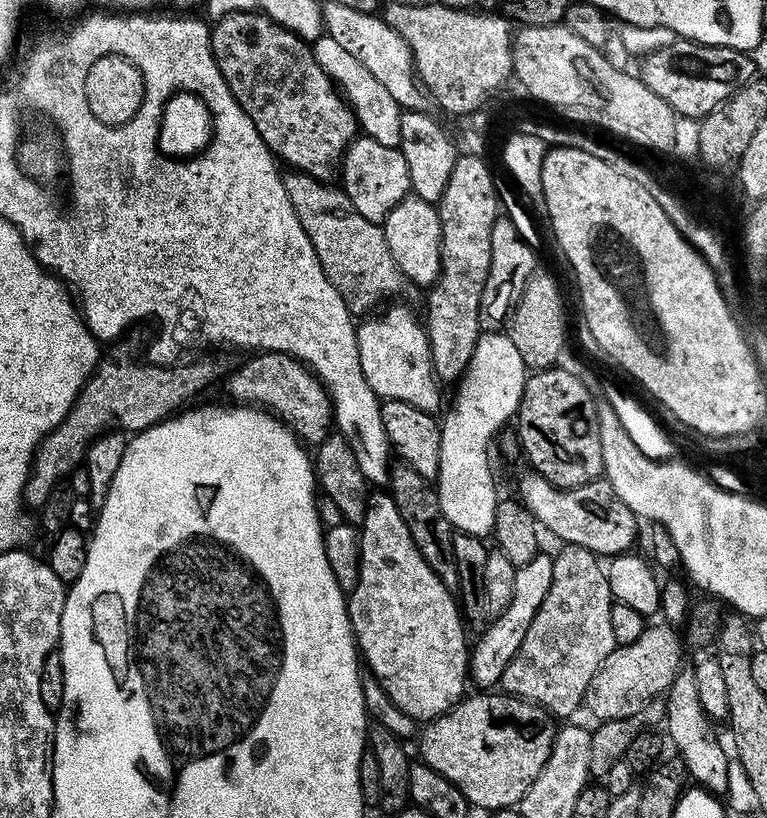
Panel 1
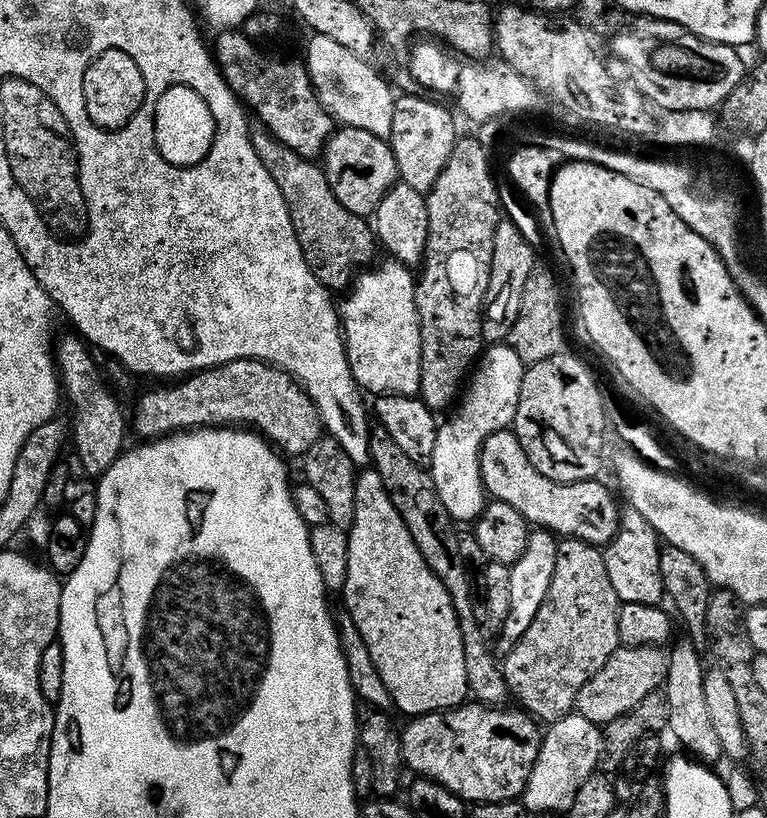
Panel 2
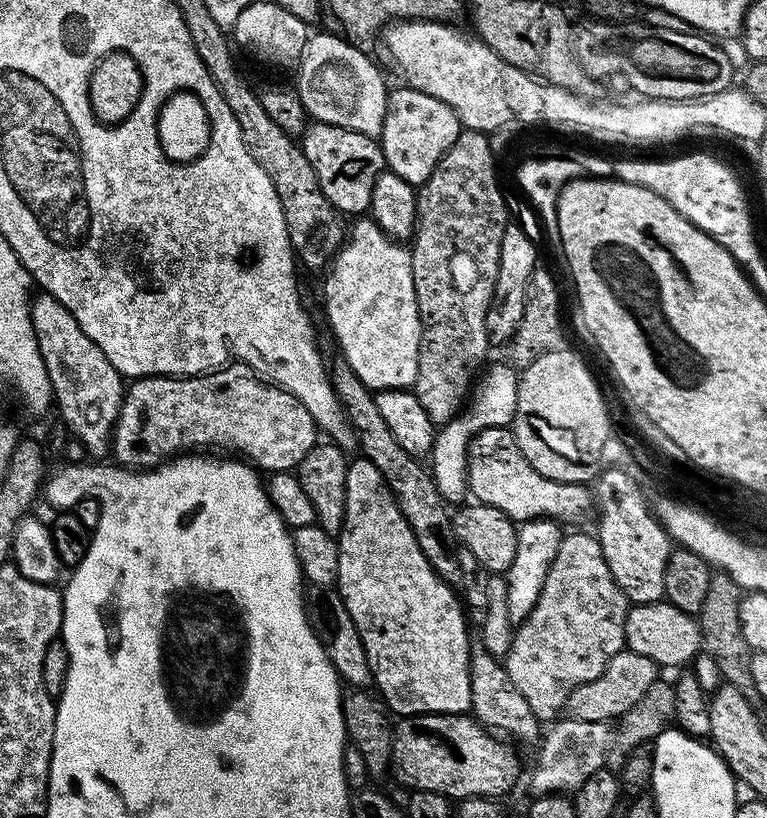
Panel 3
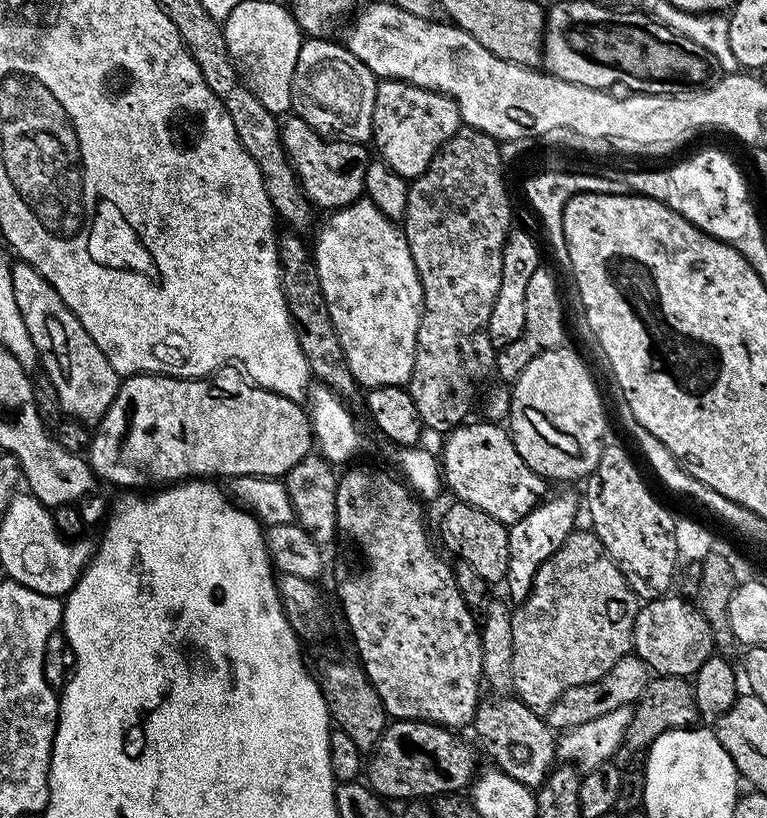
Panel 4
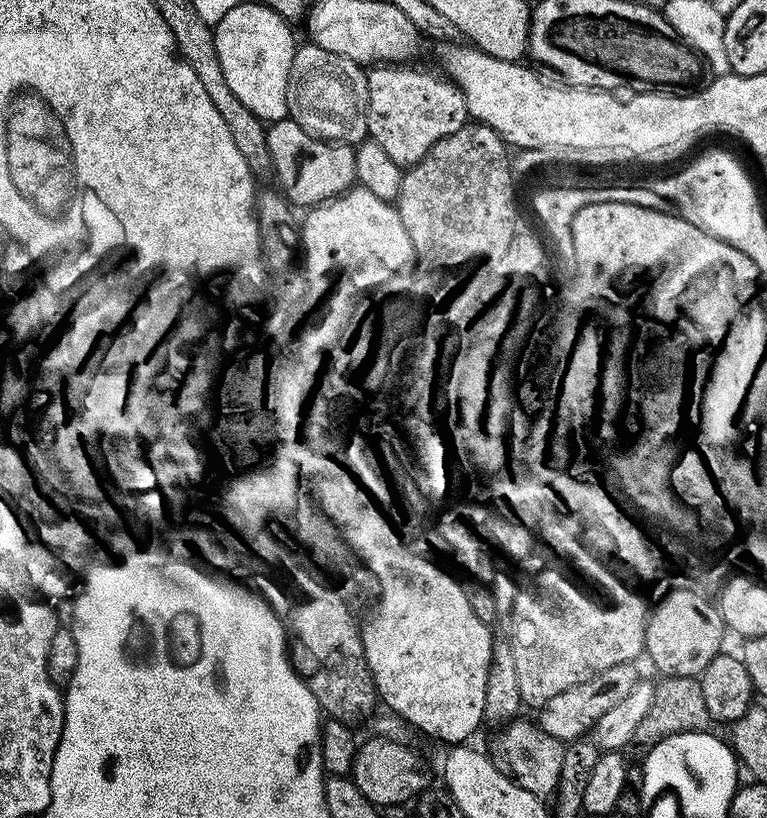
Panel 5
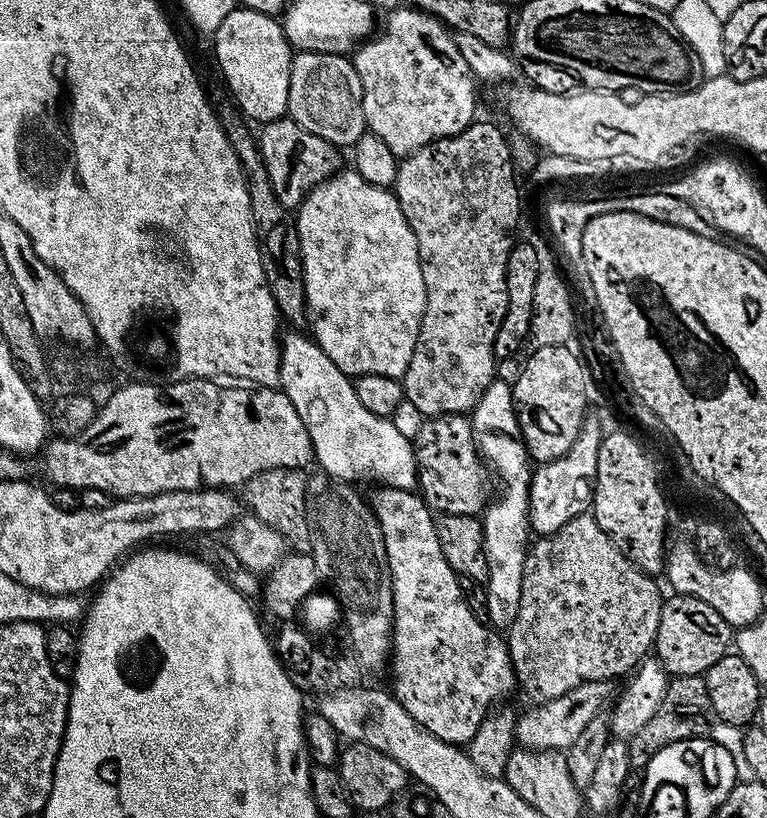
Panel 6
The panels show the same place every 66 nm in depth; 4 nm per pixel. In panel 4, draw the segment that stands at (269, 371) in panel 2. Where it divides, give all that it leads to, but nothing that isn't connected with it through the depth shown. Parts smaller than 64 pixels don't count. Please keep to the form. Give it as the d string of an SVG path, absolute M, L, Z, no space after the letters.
M224 365L217 369L211 376L196 377L190 380L182 380L179 376L153 376L151 374L141 374L139 376L129 376L121 383L118 394L106 410L106 414L95 425L91 433L90 445L90 467L97 477L109 480L112 484L121 484L124 490L140 490L143 484L156 484L164 486L169 482L183 482L193 478L214 478L218 474L224 478L236 476L257 476L265 478L284 478L288 471L302 458L306 458L314 448L314 437L312 434L312 422L307 411L300 409L299 401L286 398L277 392L271 392L265 388L260 388L249 382L243 371L237 365Z

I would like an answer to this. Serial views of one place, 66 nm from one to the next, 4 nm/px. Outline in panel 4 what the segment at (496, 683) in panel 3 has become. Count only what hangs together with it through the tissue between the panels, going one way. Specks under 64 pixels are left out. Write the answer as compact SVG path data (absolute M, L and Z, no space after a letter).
M496 694L491 697L481 699L476 707L476 719L474 729L480 735L480 740L484 743L484 752L493 760L491 762L497 769L509 775L515 782L520 782L533 790L540 787L542 781L547 778L552 771L554 763L557 761L556 737L557 733L549 726L545 717L539 716L534 710L530 710L522 701L516 699L512 694Z

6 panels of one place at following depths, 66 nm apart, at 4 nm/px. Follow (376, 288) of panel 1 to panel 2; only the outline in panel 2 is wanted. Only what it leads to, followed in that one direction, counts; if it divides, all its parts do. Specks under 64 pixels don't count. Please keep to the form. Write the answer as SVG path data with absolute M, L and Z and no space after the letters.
M262 126L253 127L250 135L258 158L262 158L262 166L270 170L270 178L274 178L274 182L278 182L278 190L282 190L286 210L290 210L290 222L294 226L294 234L298 234L298 246L302 246L302 254L310 270L314 270L318 282L322 282L329 290L347 289L358 270L371 265L372 255L378 252L378 241L371 223L365 217L350 214L350 210L346 210L346 206L342 206L342 202L334 198L334 190L330 190L330 182L326 178L324 169L315 159L300 156L294 150L290 150L290 146L278 142L278 138L274 138L274 134L270 134Z

